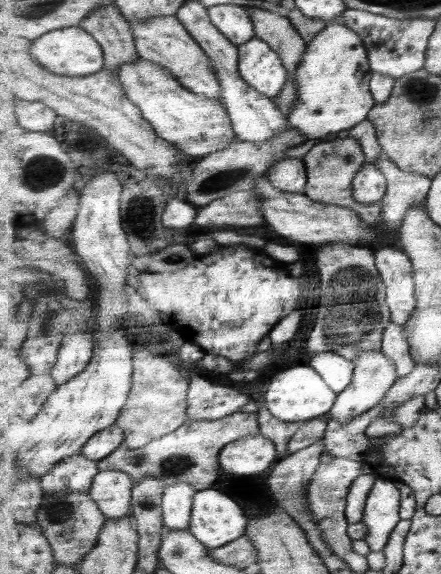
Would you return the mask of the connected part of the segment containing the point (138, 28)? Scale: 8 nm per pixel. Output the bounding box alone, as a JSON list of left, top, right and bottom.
[132,16,226,108]

